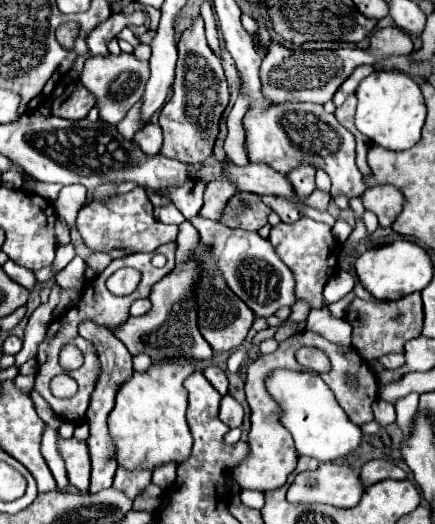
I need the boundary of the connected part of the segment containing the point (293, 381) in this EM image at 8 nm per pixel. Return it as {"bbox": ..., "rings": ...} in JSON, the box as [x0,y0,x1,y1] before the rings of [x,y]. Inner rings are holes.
{"bbox":[267,369,363,463],"rings":[[[289,369],[273,371],[273,375],[267,379],[267,389],[269,393],[273,393],[273,397],[277,399],[277,403],[285,413],[281,417],[281,423],[293,435],[299,455],[313,457],[325,463],[325,461],[335,461],[339,457],[347,457],[361,445],[363,439],[361,427],[355,425],[345,415],[345,411],[337,405],[331,389],[325,385],[325,381],[319,375],[297,373]]]}

